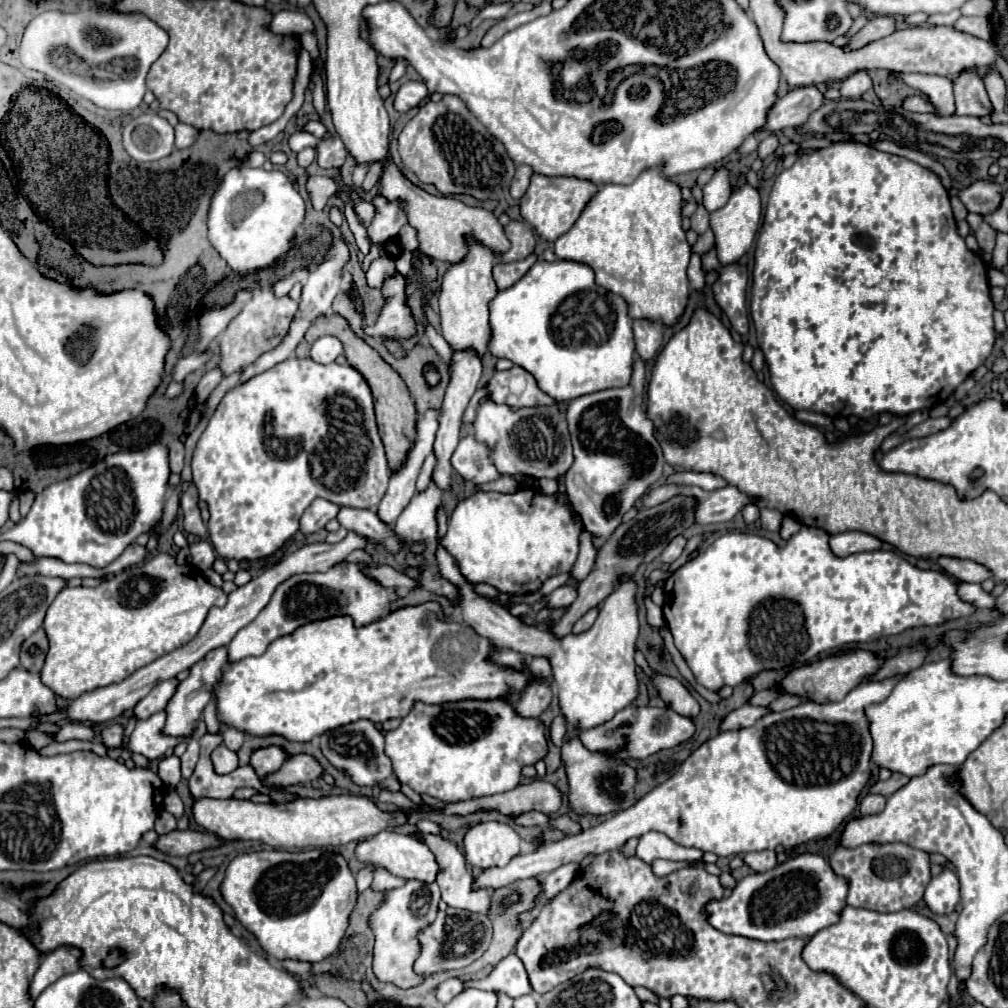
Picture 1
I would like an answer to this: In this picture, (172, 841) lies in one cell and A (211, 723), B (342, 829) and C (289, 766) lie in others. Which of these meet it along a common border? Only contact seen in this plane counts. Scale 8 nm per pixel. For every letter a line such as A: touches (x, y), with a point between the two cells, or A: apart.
A: apart
B: touches (217, 835)
C: apart

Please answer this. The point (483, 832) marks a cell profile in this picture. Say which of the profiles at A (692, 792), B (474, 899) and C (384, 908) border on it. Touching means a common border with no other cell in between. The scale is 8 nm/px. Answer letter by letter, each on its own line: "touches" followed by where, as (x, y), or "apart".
A: touches (496, 866)
B: touches (467, 862)
C: apart

